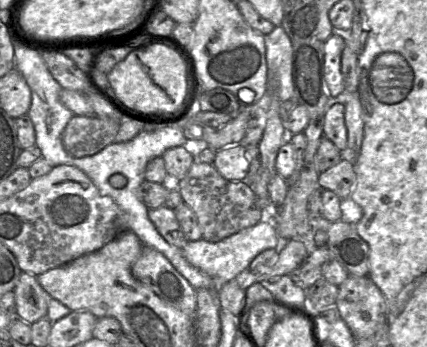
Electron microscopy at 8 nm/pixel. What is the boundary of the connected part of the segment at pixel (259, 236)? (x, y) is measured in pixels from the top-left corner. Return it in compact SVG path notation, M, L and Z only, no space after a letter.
M262 220L219 242L213 243L203 239L188 242L182 253L192 266L212 278L215 283L225 284L245 272L258 254L268 249L275 249L277 244L278 233L275 225L271 220Z

